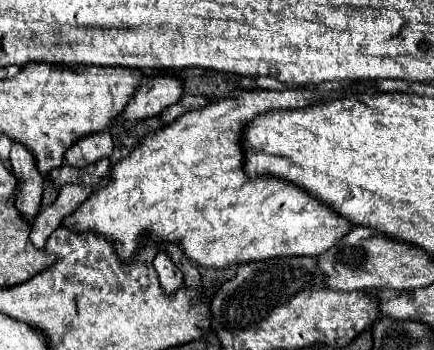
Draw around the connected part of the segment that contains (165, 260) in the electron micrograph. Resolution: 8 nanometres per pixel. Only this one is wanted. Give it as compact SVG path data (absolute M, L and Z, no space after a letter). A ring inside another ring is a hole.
M165 251L157 253L157 257L153 259L153 265L159 273L159 281L161 281L161 287L165 289L165 293L173 293L175 289L179 289L183 285L181 269L171 261L171 257Z

